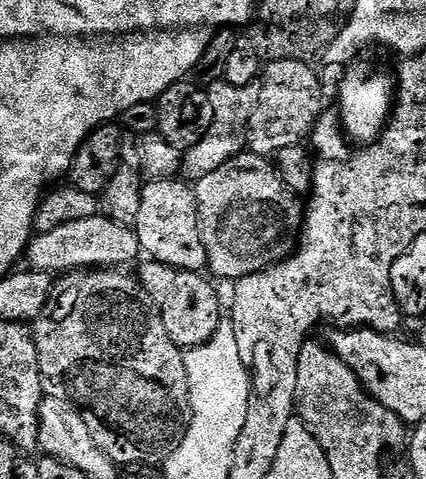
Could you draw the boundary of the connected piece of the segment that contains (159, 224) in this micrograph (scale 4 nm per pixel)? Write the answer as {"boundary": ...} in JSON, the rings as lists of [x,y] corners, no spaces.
{"boundary":[[[185,180],[152,181],[141,186],[138,202],[140,215],[136,222],[138,244],[147,258],[196,273],[207,268],[206,248],[198,226],[198,204],[193,188]]]}

